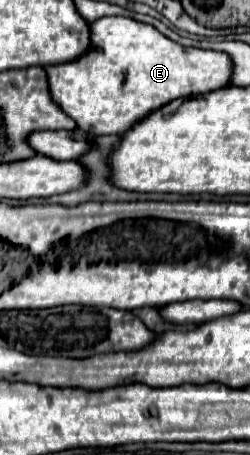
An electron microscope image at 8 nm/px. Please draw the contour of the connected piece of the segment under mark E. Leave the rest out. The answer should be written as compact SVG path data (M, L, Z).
M124 16L98 18L94 22L88 22L88 28L92 28L92 46L88 48L88 54L84 54L84 58L76 58L76 62L66 62L64 66L44 68L50 82L50 94L54 96L52 102L56 102L56 106L60 106L60 110L64 110L86 134L122 136L134 122L168 104L170 100L206 94L228 86L232 62L224 52L184 48L160 34L154 26Z

